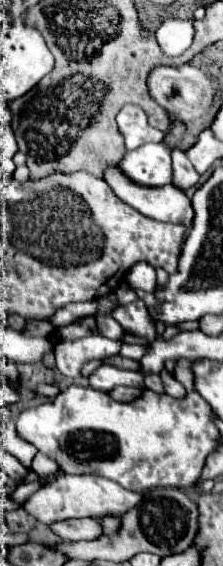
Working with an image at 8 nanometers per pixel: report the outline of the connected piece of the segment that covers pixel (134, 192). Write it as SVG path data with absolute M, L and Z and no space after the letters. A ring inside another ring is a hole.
M108 164L104 168L104 174L102 178L108 182L108 186L114 190L114 194L126 202L128 206L136 208L138 212L142 212L144 216L148 218L154 218L154 220L162 220L162 222L174 222L174 224L184 224L186 228L190 228L192 224L192 218L194 218L194 210L190 208L190 200L186 198L186 194L178 188L174 188L172 184L168 186L162 186L162 188L150 188L150 186L142 186L142 184L136 184L132 182L122 170L118 164Z

